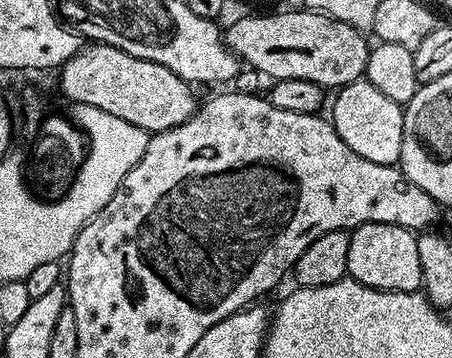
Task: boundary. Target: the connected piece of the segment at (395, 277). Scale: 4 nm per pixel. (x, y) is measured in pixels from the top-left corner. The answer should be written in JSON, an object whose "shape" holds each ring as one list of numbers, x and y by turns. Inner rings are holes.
{"shape":[[370,222,350,232,350,254,346,254,348,276,359,284,383,292,420,292,422,262,418,258,418,236,397,224]]}

